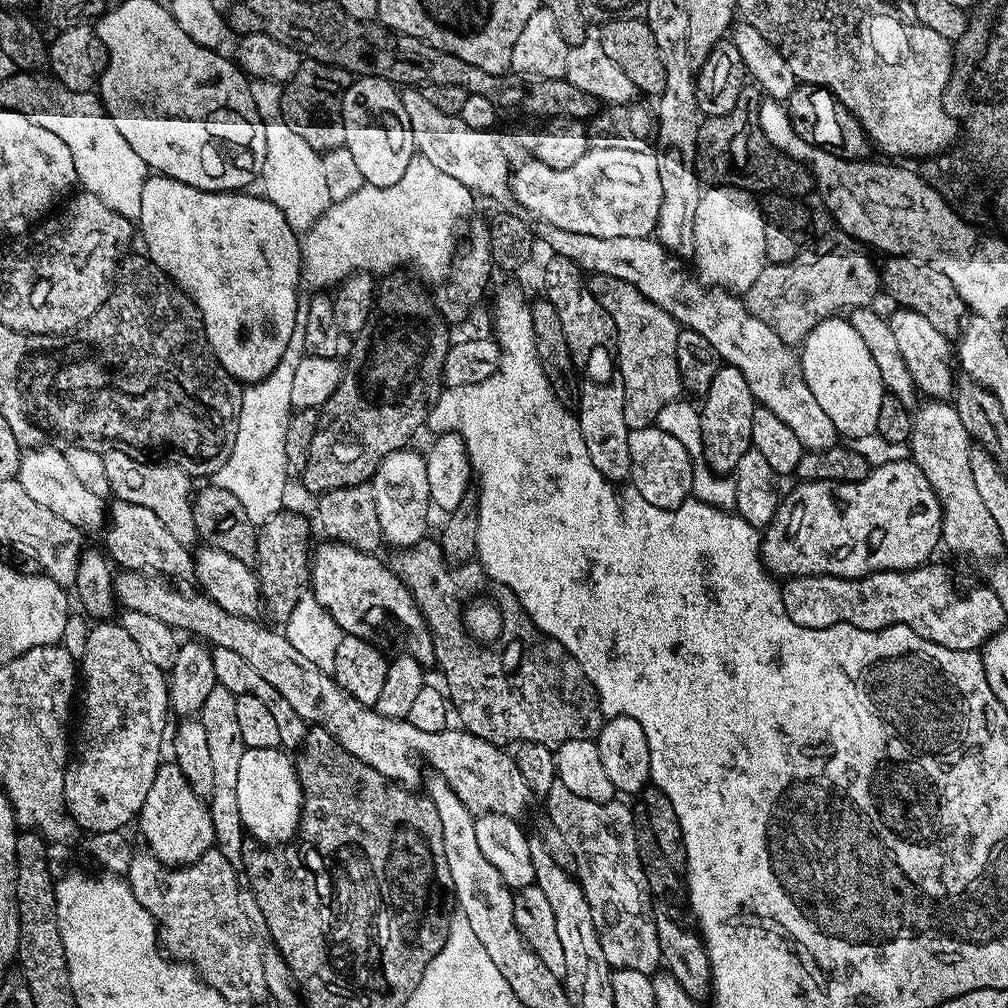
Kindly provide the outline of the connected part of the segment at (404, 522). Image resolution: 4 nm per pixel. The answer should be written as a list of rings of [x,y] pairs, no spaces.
[[[401,450],[391,452],[378,466],[371,478],[374,490],[374,506],[378,506],[378,526],[382,526],[382,534],[393,549],[409,548],[425,539],[428,532],[428,508],[430,509],[430,482],[426,474],[427,459],[416,452]]]

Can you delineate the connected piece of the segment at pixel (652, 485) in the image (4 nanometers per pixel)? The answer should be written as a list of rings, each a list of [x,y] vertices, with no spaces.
[[[652,425],[629,429],[627,441],[630,442],[632,487],[646,502],[664,511],[672,511],[691,497],[694,464],[680,440]]]

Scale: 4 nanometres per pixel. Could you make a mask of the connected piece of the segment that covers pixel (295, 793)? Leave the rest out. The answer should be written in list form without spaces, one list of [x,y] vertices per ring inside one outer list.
[[[246,748],[239,763],[238,810],[251,839],[259,840],[265,846],[280,846],[291,841],[300,826],[302,801],[304,796],[300,793],[300,779],[296,776],[293,757],[287,751],[280,748]]]

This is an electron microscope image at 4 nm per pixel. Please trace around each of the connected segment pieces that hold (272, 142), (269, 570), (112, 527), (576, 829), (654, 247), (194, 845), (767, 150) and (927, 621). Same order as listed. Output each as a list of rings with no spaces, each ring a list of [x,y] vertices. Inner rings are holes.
[[[273,80],[251,81],[252,93],[258,114],[266,126],[266,162],[260,171],[259,183],[264,184],[262,195],[269,200],[286,218],[286,222],[297,234],[310,231],[327,211],[332,199],[326,186],[326,169],[323,168],[323,155],[315,152],[296,129],[288,125],[280,109],[281,85]]]
[[[281,510],[259,525],[256,533],[256,563],[254,571],[259,577],[260,593],[266,612],[279,622],[290,618],[299,600],[306,595],[312,575],[313,557],[310,555],[312,528],[300,512]],[[308,547],[309,552],[308,552]]]
[[[116,500],[113,505],[102,534],[104,534],[104,544],[108,547],[107,555],[116,564],[120,563],[121,569],[159,574],[172,582],[193,579],[194,556],[189,545],[178,542],[178,538],[174,538],[174,534],[170,534],[170,530],[162,526],[158,514],[146,510],[146,506],[138,506],[134,502],[125,500]]]
[[[558,782],[548,791],[546,803],[551,827],[562,834],[572,855],[574,872],[586,894],[606,962],[613,970],[638,970],[652,976],[661,967],[657,909],[638,858],[633,809],[619,804],[616,798],[609,804],[578,798],[578,794],[570,794],[570,790]]]
[[[540,222],[535,225],[535,235],[541,241],[544,240],[553,249],[555,255],[562,258],[570,258],[575,266],[581,268],[585,274],[592,276],[609,276],[610,278],[622,278],[622,282],[630,282],[632,286],[640,292],[646,294],[655,304],[662,306],[676,320],[676,323],[702,334],[718,350],[721,361],[729,368],[742,370],[742,378],[746,378],[746,383],[750,386],[750,394],[754,394],[757,405],[770,414],[778,414],[786,426],[790,426],[790,431],[798,437],[798,442],[802,442],[805,452],[817,452],[827,448],[837,447],[838,433],[834,422],[830,422],[830,417],[826,415],[826,410],[822,410],[822,405],[814,394],[810,394],[810,386],[806,386],[806,378],[800,369],[800,357],[778,334],[766,326],[761,318],[755,317],[747,309],[743,299],[739,295],[727,290],[717,290],[712,286],[705,286],[695,279],[688,280],[688,272],[683,268],[681,261],[672,253],[667,252],[652,236],[642,238],[594,238],[592,234],[578,234],[570,232],[565,228],[554,226],[550,222]]]
[[[175,762],[161,763],[150,794],[142,802],[138,817],[140,832],[144,835],[147,851],[169,866],[193,864],[216,844],[214,822],[211,821],[209,805],[205,797],[194,792],[186,776]]]
[[[748,86],[730,114],[701,119],[696,135],[696,173],[701,185],[743,188],[749,194],[782,192],[785,196],[804,198],[814,188],[811,171],[799,160],[779,152],[760,133],[757,108],[757,89]]]
[[[936,563],[921,564],[919,568],[910,568],[906,572],[871,572],[859,580],[841,576],[793,576],[780,584],[782,606],[798,626],[829,628],[835,624],[849,624],[873,632],[901,624],[930,642],[938,642],[938,646],[946,646],[946,650],[975,652],[983,648],[994,633],[1005,627],[1006,613],[1002,610],[1002,602],[998,602],[998,594],[994,594],[994,590],[987,586],[972,588],[963,596],[952,585],[951,574]]]

